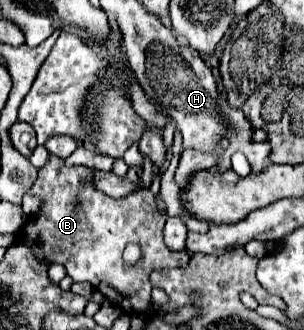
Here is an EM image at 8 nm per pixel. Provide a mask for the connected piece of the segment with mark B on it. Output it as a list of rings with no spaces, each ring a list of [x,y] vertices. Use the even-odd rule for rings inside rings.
[[[51,156],[49,162],[39,170],[39,176],[35,180],[35,186],[31,186],[31,194],[41,198],[41,210],[31,216],[31,220],[23,226],[21,238],[25,246],[29,246],[37,260],[43,264],[63,264],[67,274],[75,282],[89,282],[95,290],[99,290],[107,300],[115,302],[117,306],[123,308],[127,314],[139,314],[151,304],[151,284],[149,284],[149,274],[155,268],[185,268],[189,262],[187,250],[173,252],[165,246],[163,242],[163,226],[167,220],[167,214],[159,212],[155,206],[155,196],[149,190],[137,190],[131,192],[123,198],[109,198],[107,194],[99,192],[93,188],[91,182],[91,168],[85,166],[71,166],[67,168],[61,158]],[[127,244],[139,244],[143,258],[135,266],[123,264],[123,248]]]

